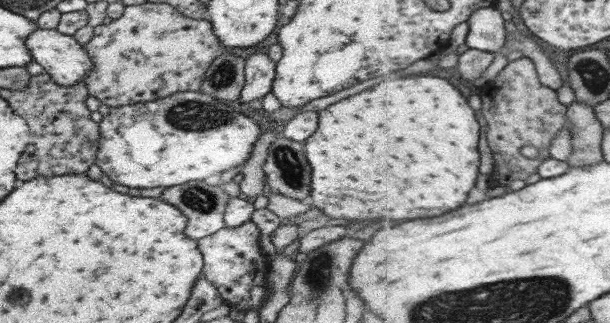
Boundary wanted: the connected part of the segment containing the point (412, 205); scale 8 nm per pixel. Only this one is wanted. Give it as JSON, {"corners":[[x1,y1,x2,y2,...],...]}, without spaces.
{"corners":[[418,76,418,78,398,78,398,80,384,80,378,82,358,94,352,94,344,100,338,100,324,110,318,112,318,128,310,138,304,142,304,156,308,166,312,168,310,176,310,200,316,208,320,208,330,218,348,218,348,220,372,220,372,218,384,218,384,220,414,220,414,218,432,218,442,216,450,210,456,210,464,206,470,190,476,186,476,180,480,176,480,124,476,120,474,108,468,104,468,100,462,96,462,92,452,86,446,78,438,76]]}

